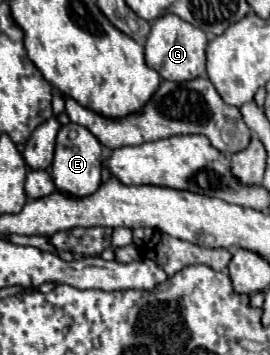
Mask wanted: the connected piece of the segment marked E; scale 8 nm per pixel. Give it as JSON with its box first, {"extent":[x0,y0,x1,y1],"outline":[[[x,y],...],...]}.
{"extent":[52,124,104,198],"outline":[[[78,124],[62,126],[56,138],[56,152],[52,162],[52,180],[56,184],[56,190],[70,194],[74,198],[92,196],[102,184],[100,180],[102,156],[104,156],[104,146],[84,126],[78,126]]]}

